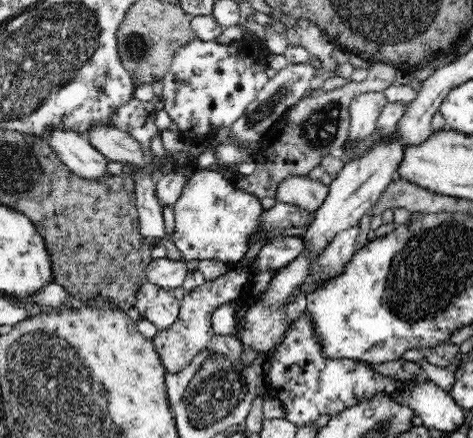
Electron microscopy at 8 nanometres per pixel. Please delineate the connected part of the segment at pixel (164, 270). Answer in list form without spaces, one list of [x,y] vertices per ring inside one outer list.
[[[165,257],[152,260],[145,273],[148,282],[173,292],[173,289],[183,286],[188,271],[186,262],[177,262]]]

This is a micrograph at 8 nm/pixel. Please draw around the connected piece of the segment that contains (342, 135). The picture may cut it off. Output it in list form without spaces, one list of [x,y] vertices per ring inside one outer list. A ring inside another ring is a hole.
[[[347,80],[341,88],[330,91],[321,91],[298,100],[286,116],[277,120],[273,127],[267,132],[266,142],[271,145],[272,159],[269,154],[260,162],[256,162],[256,170],[250,176],[237,174],[233,185],[239,190],[254,194],[257,198],[277,196],[279,185],[289,177],[308,177],[308,172],[321,164],[325,156],[343,156],[343,146],[348,141],[350,134],[350,112],[349,104],[352,99],[362,94],[364,84]]]

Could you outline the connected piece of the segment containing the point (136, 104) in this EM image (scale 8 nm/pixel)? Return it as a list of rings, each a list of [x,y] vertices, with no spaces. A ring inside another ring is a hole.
[[[134,96],[116,110],[113,125],[134,138],[145,152],[151,151],[151,139],[161,133],[156,127],[157,111],[152,103],[140,101]]]

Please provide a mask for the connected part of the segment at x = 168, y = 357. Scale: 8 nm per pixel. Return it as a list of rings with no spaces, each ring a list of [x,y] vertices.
[[[246,265],[232,268],[226,274],[215,280],[206,281],[200,286],[185,292],[180,300],[180,312],[176,322],[168,330],[158,330],[153,338],[154,348],[160,355],[160,360],[166,372],[177,373],[185,366],[188,366],[192,359],[201,351],[207,348],[208,343],[215,335],[212,329],[212,314],[217,307],[228,304],[231,300],[239,299],[243,286],[247,283],[252,272]]]

